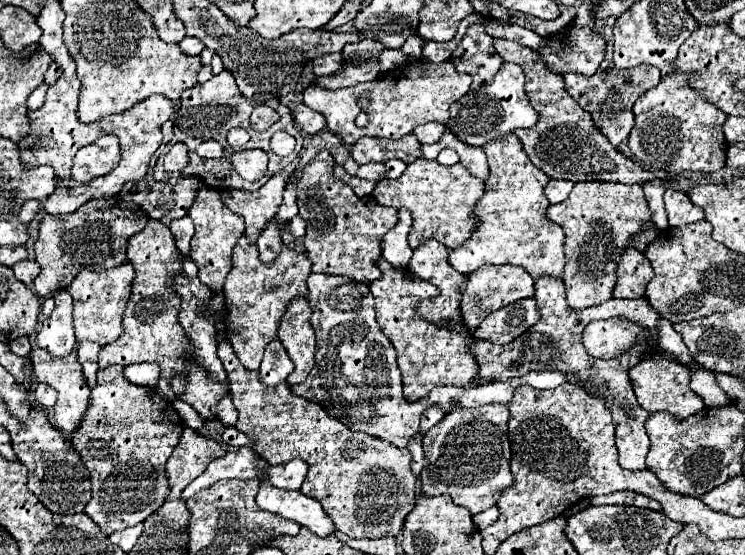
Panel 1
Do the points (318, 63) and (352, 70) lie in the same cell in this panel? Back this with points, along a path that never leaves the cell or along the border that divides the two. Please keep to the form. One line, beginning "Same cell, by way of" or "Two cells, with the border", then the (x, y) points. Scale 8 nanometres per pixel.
Two cells, with the border (316, 77), (334, 76), (340, 74), (344, 62), (342, 53)

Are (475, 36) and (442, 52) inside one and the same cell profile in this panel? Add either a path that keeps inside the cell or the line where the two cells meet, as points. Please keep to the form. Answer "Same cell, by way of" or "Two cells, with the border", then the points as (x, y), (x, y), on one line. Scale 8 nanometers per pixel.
Two cells, with the border (450, 61), (450, 57), (453, 53), (453, 50), (457, 47), (457, 44), (461, 42), (463, 36), (465, 36), (467, 28), (474, 23), (482, 24)

